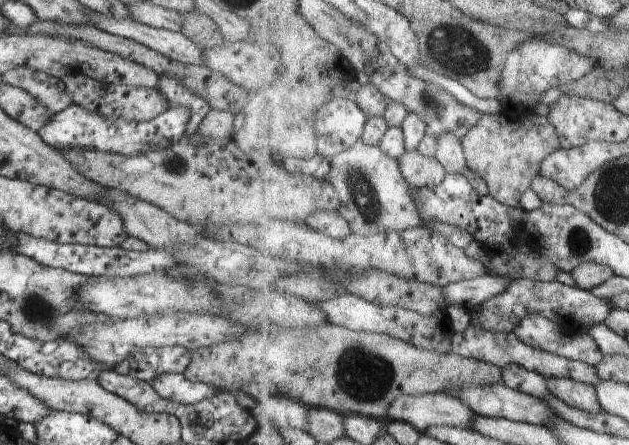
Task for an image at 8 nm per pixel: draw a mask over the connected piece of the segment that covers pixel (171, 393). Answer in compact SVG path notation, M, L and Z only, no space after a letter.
M182 373L156 376L150 384L161 398L180 405L192 405L212 399L217 394L214 392L214 386L202 382L189 382Z

